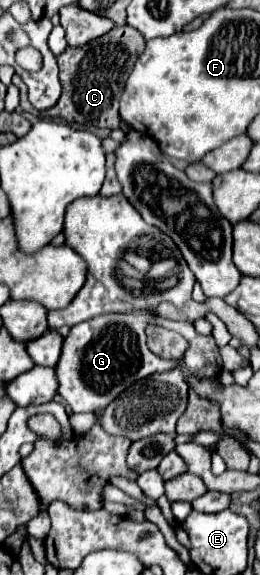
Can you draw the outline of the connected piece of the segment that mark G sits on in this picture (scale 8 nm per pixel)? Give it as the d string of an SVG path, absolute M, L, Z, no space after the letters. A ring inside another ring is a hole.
M130 311L130 313L106 313L98 315L94 319L82 321L70 329L70 335L64 339L62 355L56 365L60 389L58 393L62 399L70 405L74 413L104 409L110 401L114 401L122 389L130 387L134 381L144 379L152 373L168 371L178 365L178 361L166 361L156 357L148 345L146 345L146 325L158 323L162 327L172 327L180 335L184 335L190 343L190 349L186 351L186 357L180 361L188 369L200 369L202 365L222 365L220 353L212 337L204 337L196 333L194 325L190 321L170 321L164 317L154 315L152 311Z

